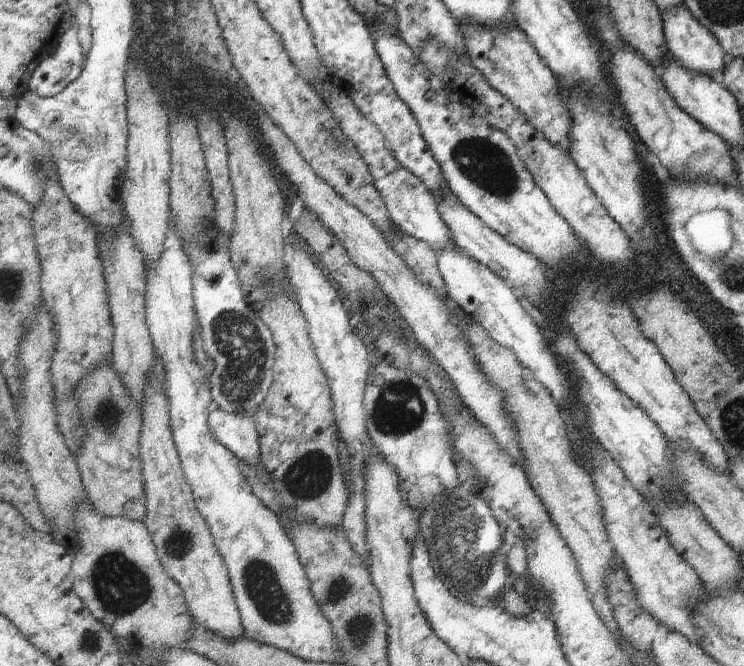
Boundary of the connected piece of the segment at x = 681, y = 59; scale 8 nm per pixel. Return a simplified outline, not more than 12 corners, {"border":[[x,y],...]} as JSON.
{"border":[[684,5],[661,20],[668,54],[719,80],[728,56]]}

